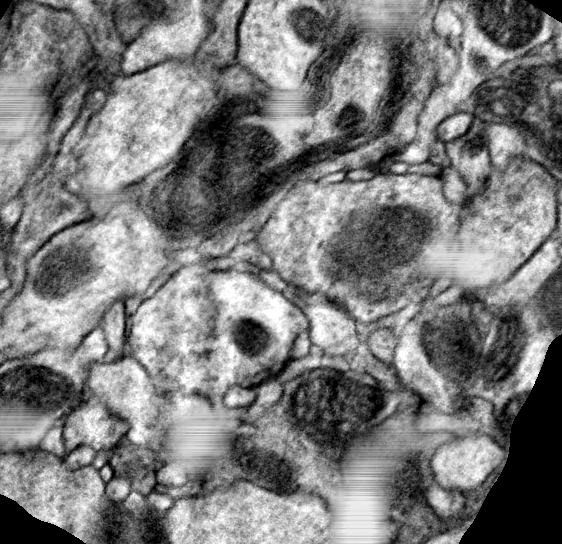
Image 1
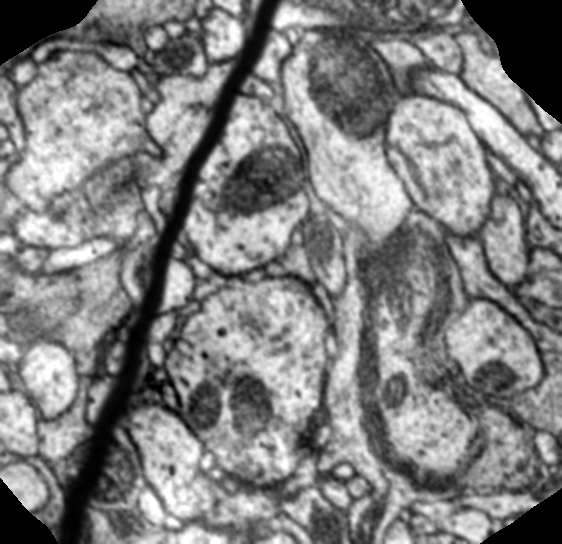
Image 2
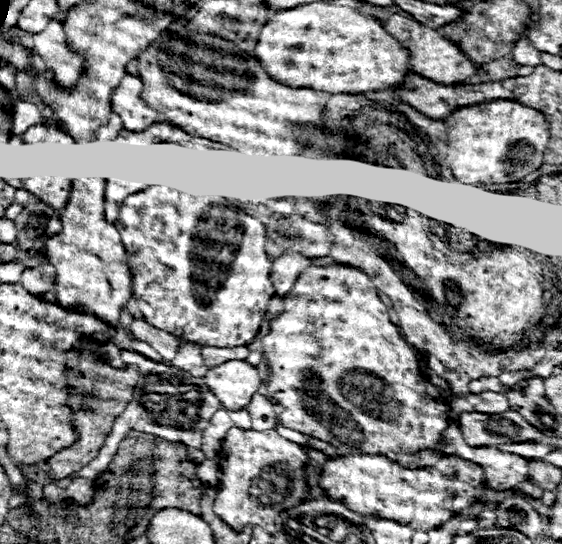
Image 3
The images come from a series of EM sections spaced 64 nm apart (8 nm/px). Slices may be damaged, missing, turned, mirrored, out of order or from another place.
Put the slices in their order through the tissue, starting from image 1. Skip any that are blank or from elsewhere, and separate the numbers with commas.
1, 3, 2

